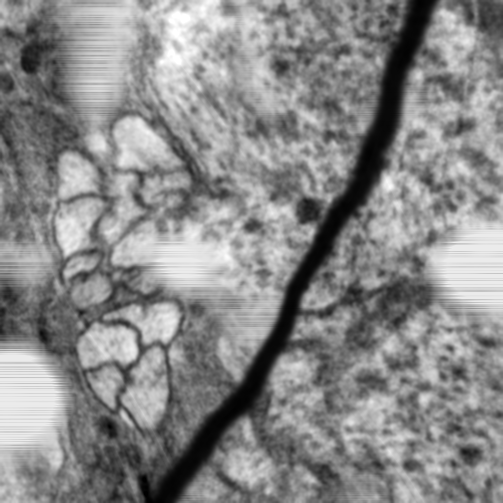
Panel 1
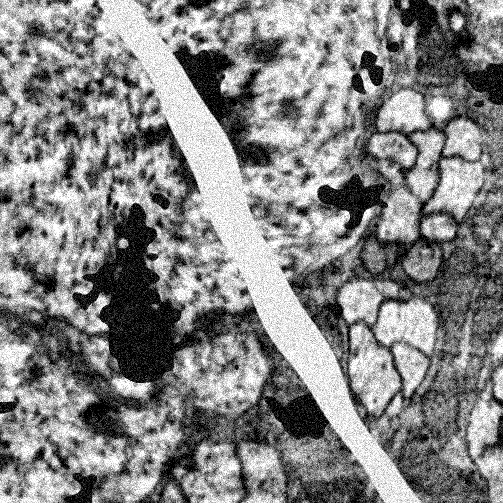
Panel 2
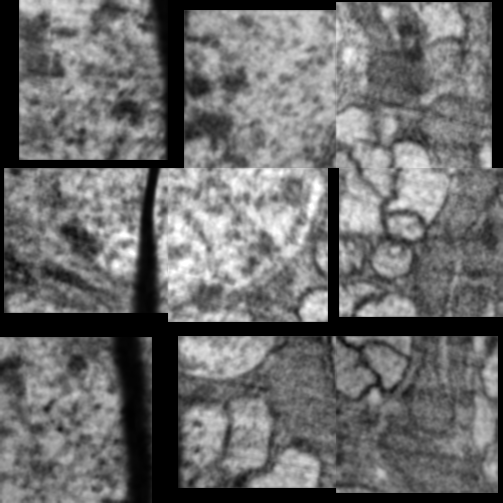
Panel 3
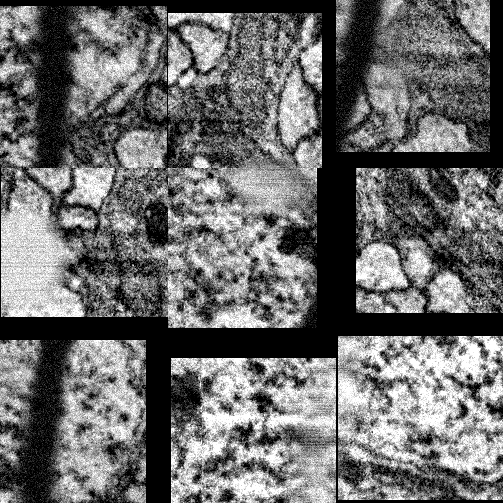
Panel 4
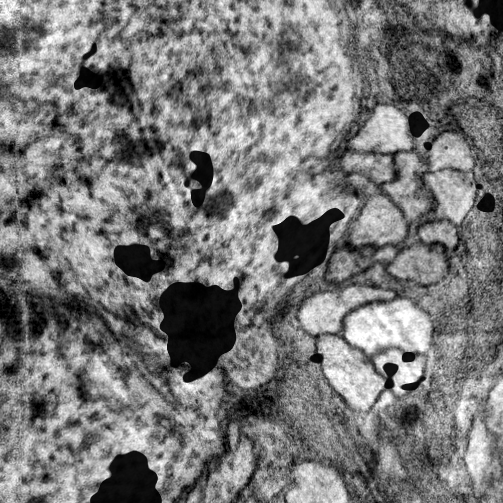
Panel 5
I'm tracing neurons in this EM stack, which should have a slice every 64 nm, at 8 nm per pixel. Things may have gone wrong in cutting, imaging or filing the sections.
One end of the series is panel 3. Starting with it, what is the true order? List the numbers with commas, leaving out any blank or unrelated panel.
3, 2, 4, 1, 5

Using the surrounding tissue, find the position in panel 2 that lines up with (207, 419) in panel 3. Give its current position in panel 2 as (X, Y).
(220, 456)

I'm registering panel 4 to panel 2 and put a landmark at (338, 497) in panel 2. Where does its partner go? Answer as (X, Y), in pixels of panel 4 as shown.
(478, 112)

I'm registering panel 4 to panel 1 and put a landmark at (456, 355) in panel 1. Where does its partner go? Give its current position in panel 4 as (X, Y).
(203, 209)

